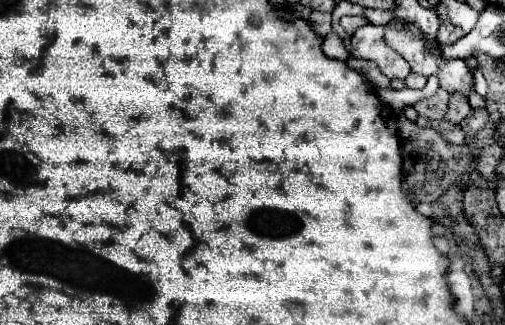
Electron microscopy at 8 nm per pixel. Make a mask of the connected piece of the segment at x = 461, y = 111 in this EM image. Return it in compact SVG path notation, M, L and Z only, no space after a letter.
M451 95L449 97L449 111L445 115L445 121L453 123L453 125L459 125L469 113L471 113L471 105L467 103L465 97L461 97L461 95Z

